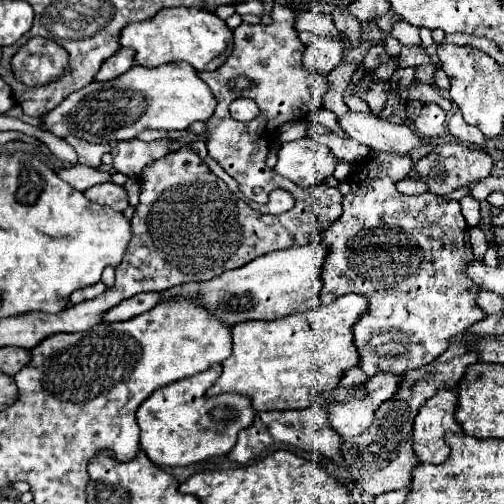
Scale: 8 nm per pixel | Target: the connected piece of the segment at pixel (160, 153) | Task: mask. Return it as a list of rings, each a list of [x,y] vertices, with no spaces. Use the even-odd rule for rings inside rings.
[[[164,138],[164,140],[132,140],[132,142],[118,142],[116,156],[114,156],[114,168],[116,172],[128,174],[130,178],[142,176],[144,168],[156,162],[158,158],[164,158],[170,150],[170,144],[174,140]]]

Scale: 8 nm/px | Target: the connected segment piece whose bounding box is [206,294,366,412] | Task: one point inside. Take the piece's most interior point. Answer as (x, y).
(284, 364)

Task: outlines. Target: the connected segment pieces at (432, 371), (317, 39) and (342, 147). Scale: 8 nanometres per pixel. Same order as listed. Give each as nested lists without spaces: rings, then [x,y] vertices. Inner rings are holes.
[[[454,342],[432,363],[419,369],[408,370],[400,376],[396,396],[380,404],[380,408],[374,414],[372,426],[360,436],[354,436],[352,440],[344,442],[340,448],[346,464],[344,470],[352,484],[358,484],[364,492],[372,496],[382,494],[384,490],[410,486],[410,474],[418,464],[418,458],[412,450],[412,424],[418,414],[418,408],[440,388],[454,390],[456,382],[463,376],[467,367],[478,361],[476,356],[475,350],[466,348],[462,342]]]
[[[314,36],[304,56],[304,68],[328,74],[342,62],[343,50],[340,36]]]
[[[332,132],[320,136],[320,142],[330,146],[330,150],[336,154],[336,158],[344,158],[348,162],[358,162],[358,160],[366,158],[370,152],[364,144],[358,144],[356,140],[342,140],[340,136],[336,136]]]

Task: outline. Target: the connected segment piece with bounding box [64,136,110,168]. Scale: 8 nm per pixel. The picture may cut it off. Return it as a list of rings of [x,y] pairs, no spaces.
[[[66,136],[64,140],[68,140],[68,144],[74,146],[76,154],[78,154],[78,162],[88,164],[88,166],[94,166],[94,168],[98,168],[102,164],[102,156],[106,152],[110,152],[110,146],[108,144],[100,144],[98,146],[98,144],[84,142],[84,140],[76,138],[76,136]]]

